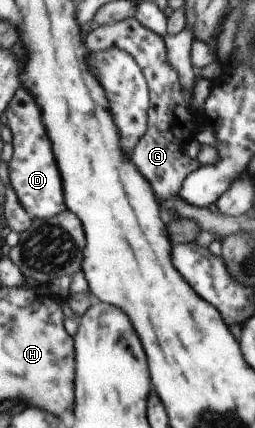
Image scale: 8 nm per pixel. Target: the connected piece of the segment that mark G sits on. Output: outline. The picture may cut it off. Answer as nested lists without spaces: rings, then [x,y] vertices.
[[[128,18],[120,23],[116,22],[112,25],[100,26],[86,37],[86,45],[90,51],[104,51],[110,48],[118,48],[126,53],[129,53],[140,66],[142,73],[147,81],[149,89],[149,105],[147,111],[147,130],[144,135],[137,141],[132,153],[132,163],[140,169],[140,173],[150,181],[154,193],[158,195],[158,199],[170,200],[179,195],[180,188],[184,180],[190,173],[196,171],[200,166],[200,162],[196,158],[192,158],[184,152],[182,144],[184,140],[192,139],[196,126],[194,124],[194,114],[192,105],[188,99],[184,98],[183,89],[179,82],[179,73],[176,68],[173,68],[167,60],[167,47],[165,46],[164,38],[151,29],[146,29],[136,18]]]

